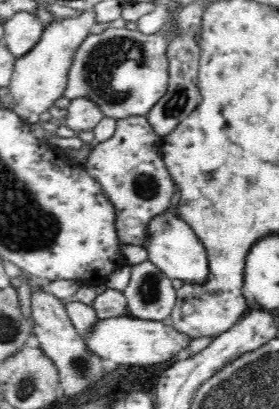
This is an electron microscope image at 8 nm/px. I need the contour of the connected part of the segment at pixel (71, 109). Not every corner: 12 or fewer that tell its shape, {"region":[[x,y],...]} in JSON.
{"region":[[85,98],[70,101],[63,125],[93,131],[103,112]]}

